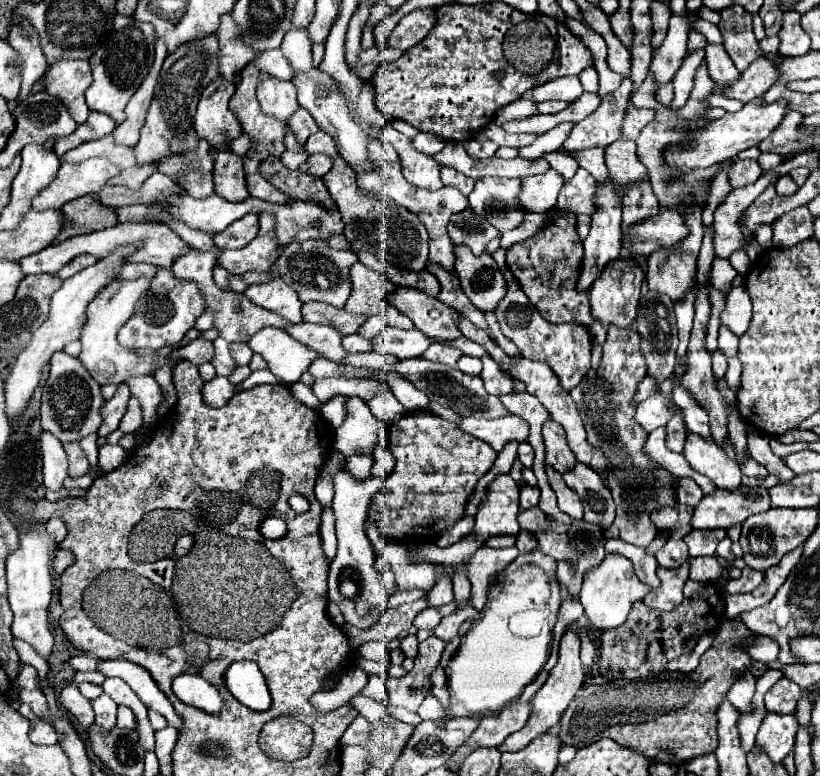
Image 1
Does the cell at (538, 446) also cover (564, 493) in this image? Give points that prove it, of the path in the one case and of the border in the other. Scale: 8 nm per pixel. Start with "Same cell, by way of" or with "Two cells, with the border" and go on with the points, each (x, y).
Two cells, with the border (546, 465), (545, 470), (547, 472), (547, 476), (549, 477), (549, 484), (551, 484), (551, 488), (554, 490), (556, 494), (558, 506)

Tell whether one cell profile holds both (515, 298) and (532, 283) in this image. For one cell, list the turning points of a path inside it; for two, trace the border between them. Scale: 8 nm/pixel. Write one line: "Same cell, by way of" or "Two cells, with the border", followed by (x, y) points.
Two cells, with the border (506, 254), (508, 267), (517, 277), (517, 280), (520, 281), (523, 292), (529, 297), (534, 307), (539, 311), (539, 314), (549, 322)

